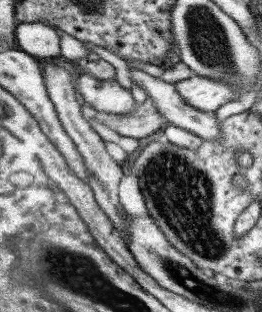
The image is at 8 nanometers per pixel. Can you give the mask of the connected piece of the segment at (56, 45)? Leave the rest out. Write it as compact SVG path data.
M42 22L20 23L17 48L38 59L61 56L61 37L57 29Z

